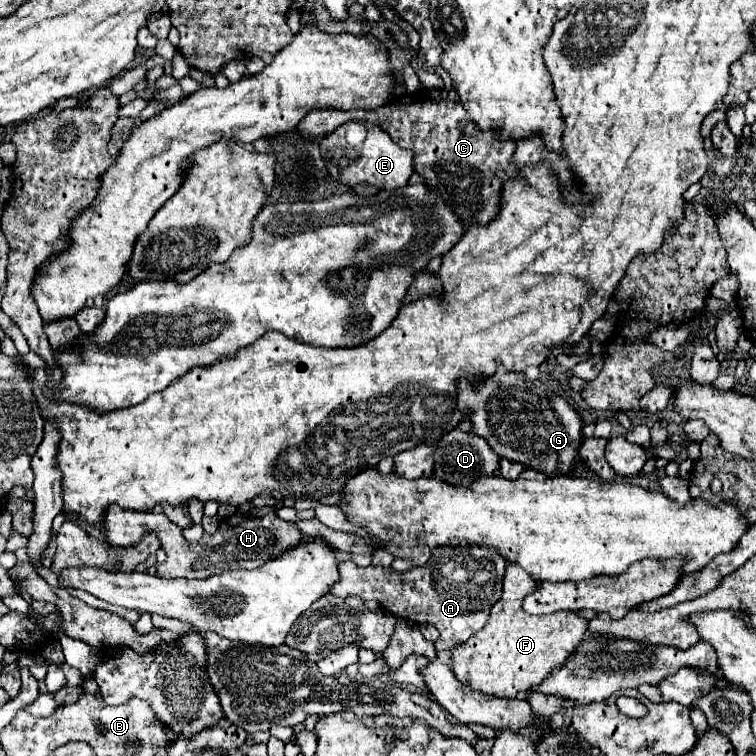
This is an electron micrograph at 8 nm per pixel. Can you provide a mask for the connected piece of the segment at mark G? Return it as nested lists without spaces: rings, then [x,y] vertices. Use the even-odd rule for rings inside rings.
[[[499,368],[495,376],[471,384],[471,380],[459,380],[457,408],[471,420],[471,432],[483,436],[499,458],[515,460],[525,468],[543,472],[549,478],[571,476],[579,462],[579,444],[583,444],[583,420],[581,414],[569,406],[569,402],[543,390],[539,380],[529,380],[523,372],[507,372]]]

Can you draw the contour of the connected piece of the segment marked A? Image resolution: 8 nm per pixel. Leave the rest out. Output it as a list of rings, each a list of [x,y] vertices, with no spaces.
[[[437,548],[427,566],[395,572],[393,568],[355,566],[351,560],[339,564],[339,580],[331,586],[335,596],[361,596],[363,600],[379,600],[393,616],[403,616],[417,624],[437,626],[441,634],[441,650],[469,640],[479,632],[489,616],[491,606],[501,598],[505,576],[505,560],[489,548]]]

